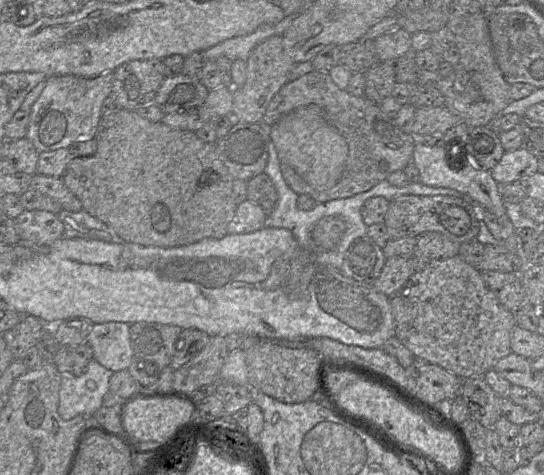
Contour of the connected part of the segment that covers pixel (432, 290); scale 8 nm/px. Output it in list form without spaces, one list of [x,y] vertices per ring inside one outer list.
[[[462,257],[430,261],[421,271],[390,296],[395,336],[408,348],[417,361],[436,364],[460,379],[483,377],[495,364],[512,353],[511,334],[516,326],[515,313],[505,308],[486,285],[482,273]]]

